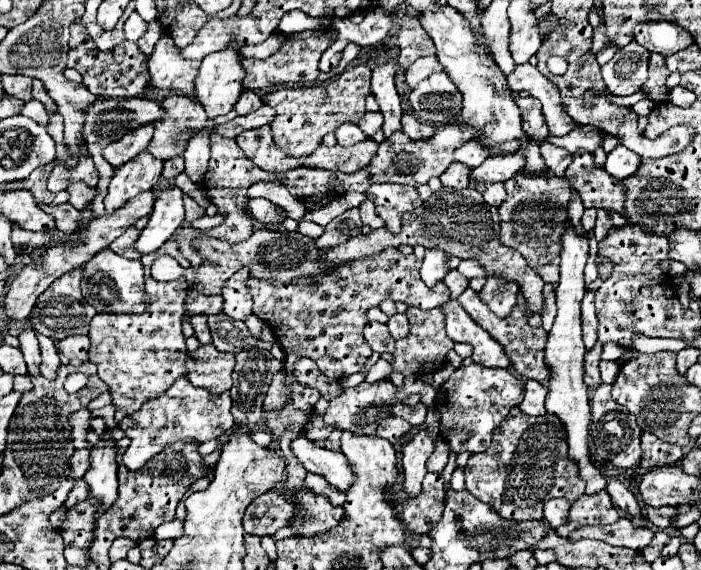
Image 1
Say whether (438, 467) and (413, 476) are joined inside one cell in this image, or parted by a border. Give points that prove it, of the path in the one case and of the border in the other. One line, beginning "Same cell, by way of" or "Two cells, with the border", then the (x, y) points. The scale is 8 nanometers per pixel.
Two cells, with the border (427, 472), (426, 462), (429, 456), (434, 452), (435, 443), (437, 439)

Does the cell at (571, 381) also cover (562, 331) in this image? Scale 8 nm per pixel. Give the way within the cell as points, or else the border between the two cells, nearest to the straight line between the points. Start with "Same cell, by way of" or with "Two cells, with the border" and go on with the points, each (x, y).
Same cell, by way of (574, 357)

